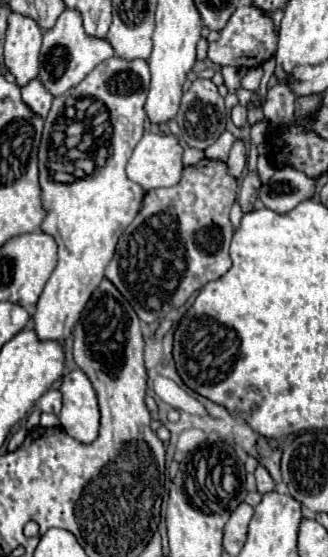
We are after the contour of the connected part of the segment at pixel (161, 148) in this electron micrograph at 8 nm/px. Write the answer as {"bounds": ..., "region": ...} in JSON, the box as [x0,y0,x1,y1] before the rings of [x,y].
{"bounds":[126,130,184,192],"region":[[[146,130],[142,140],[136,144],[130,160],[128,160],[128,166],[126,166],[126,174],[130,180],[138,182],[144,192],[152,190],[152,188],[168,188],[168,186],[174,186],[180,182],[180,174],[184,170],[182,166],[182,152],[184,148],[180,146],[180,140],[178,136],[174,136],[172,132],[152,132],[152,130]]]}

